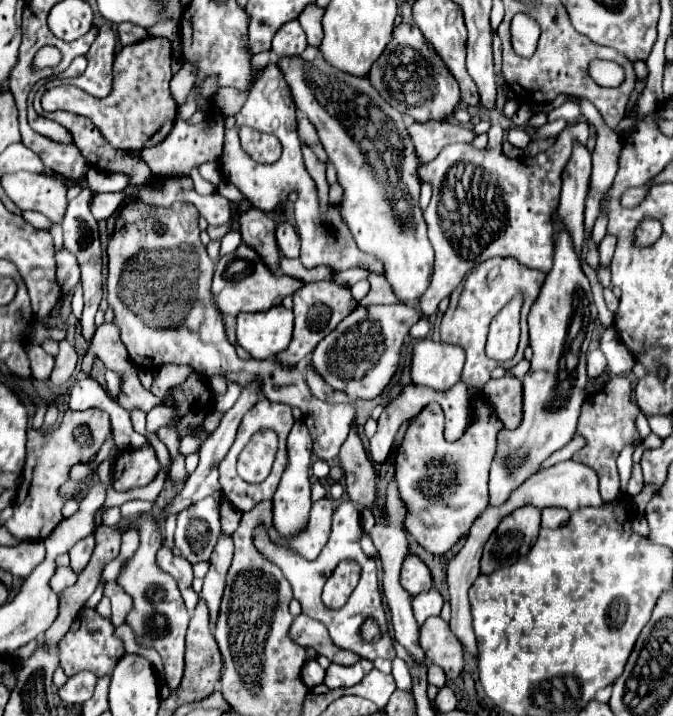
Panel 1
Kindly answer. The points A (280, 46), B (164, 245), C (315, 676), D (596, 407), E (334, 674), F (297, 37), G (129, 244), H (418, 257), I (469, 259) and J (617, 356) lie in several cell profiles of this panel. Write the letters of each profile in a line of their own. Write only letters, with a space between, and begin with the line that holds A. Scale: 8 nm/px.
A F
B G
C
D
E
H
I
J

